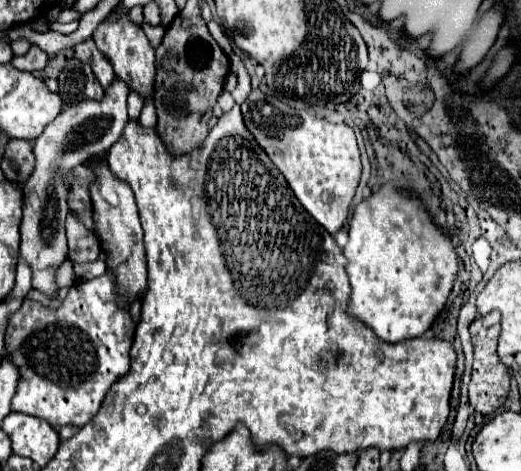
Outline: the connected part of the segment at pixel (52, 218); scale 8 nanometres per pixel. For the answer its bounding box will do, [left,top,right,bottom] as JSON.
[20,79,128,295]

